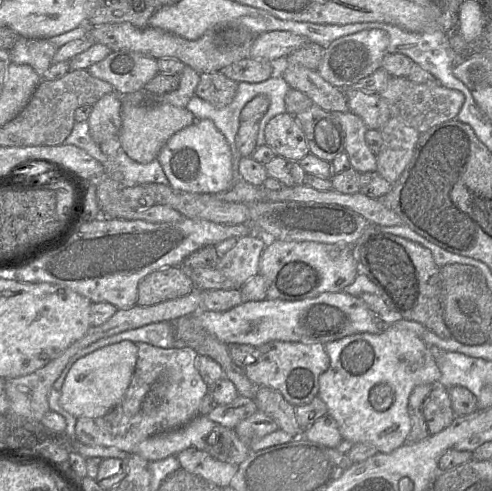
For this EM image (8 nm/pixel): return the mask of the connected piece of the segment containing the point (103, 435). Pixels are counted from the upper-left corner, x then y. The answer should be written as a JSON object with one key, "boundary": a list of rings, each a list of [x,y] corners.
{"boundary":[[[144,342],[137,345],[137,361],[131,382],[121,401],[99,418],[77,418],[76,439],[87,446],[115,447],[136,454],[138,445],[157,433],[177,429],[199,413],[208,384],[197,367],[197,353],[187,346],[161,348]]]}

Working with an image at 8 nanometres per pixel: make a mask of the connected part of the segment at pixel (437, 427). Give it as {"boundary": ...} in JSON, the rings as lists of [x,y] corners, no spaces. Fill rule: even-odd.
{"boundary":[[[439,383],[434,384],[423,402],[422,411],[429,434],[436,434],[448,427],[456,417],[448,388]]]}

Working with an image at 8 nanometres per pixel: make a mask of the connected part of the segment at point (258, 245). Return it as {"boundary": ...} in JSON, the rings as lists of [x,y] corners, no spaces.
{"boundary":[[[250,234],[238,238],[236,245],[219,259],[216,269],[242,286],[258,274],[259,260],[267,241],[264,235]]]}

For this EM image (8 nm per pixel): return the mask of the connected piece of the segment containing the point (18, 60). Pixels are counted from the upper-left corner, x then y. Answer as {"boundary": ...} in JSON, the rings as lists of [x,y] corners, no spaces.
{"boundary":[[[19,37],[9,51],[9,61],[19,65],[29,65],[43,79],[57,49],[48,39]]]}

